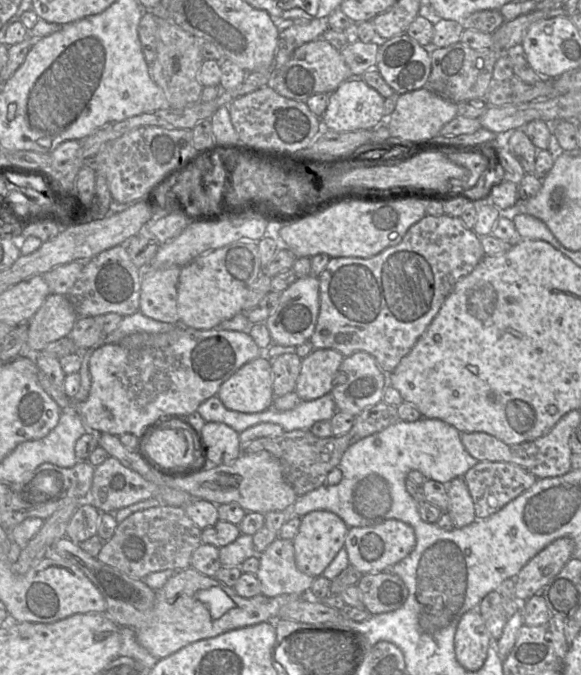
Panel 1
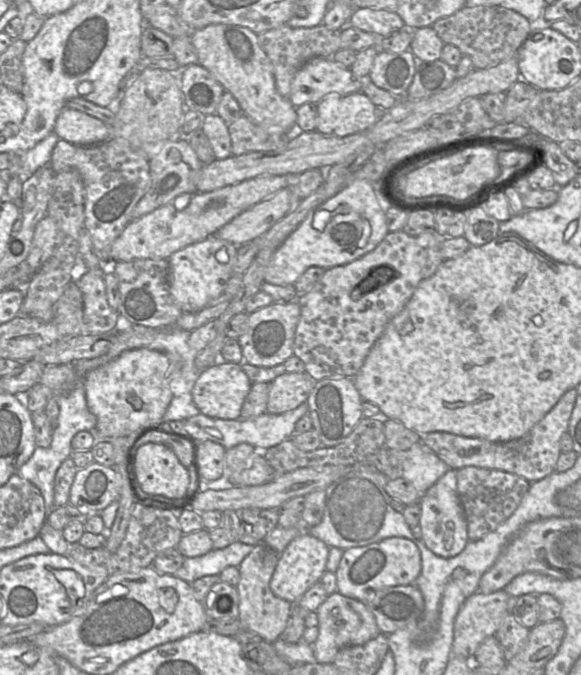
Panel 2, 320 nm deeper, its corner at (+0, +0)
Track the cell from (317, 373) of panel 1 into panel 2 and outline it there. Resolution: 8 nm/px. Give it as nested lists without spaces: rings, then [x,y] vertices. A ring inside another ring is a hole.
[[[285,372],[277,376],[269,387],[266,411],[282,414],[307,401],[316,382],[307,372]]]

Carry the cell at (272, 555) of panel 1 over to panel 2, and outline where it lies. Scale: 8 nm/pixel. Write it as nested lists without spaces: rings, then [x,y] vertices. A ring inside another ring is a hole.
[[[263,543],[254,546],[239,566],[240,581],[237,585],[239,594],[239,616],[243,630],[255,632],[269,643],[274,643],[286,627],[290,610],[293,606],[287,600],[274,595],[270,581],[278,563],[280,554]]]

